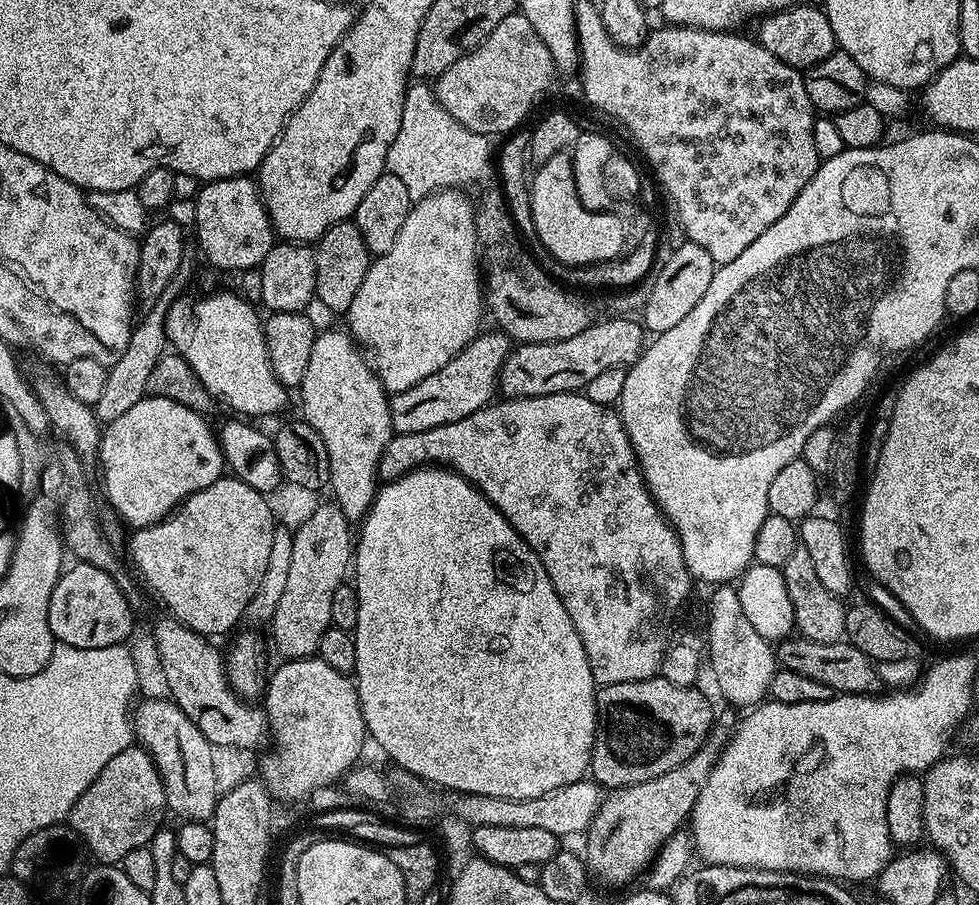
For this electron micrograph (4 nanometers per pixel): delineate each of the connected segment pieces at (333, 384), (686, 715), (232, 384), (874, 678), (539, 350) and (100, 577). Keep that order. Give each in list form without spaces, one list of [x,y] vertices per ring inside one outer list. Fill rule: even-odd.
[[[343,327],[332,328],[329,332],[321,331],[314,342],[314,350],[310,350],[310,363],[306,366],[306,378],[302,378],[298,395],[303,419],[307,420],[314,430],[318,430],[318,438],[322,438],[322,446],[326,446],[328,459],[328,484],[334,495],[334,503],[346,514],[349,522],[363,520],[370,510],[378,491],[378,462],[382,458],[382,450],[392,441],[392,419],[390,418],[389,393],[376,375],[375,367],[369,357],[358,347],[352,333]]]
[[[659,674],[649,680],[603,685],[596,693],[596,737],[592,747],[591,779],[611,790],[658,778],[666,774],[666,770],[674,770],[674,766],[686,762],[686,758],[703,746],[714,723],[712,704],[698,689],[696,686],[676,686]]]
[[[212,292],[204,296],[191,308],[184,298],[179,299],[166,314],[165,334],[167,343],[174,349],[175,355],[181,356],[194,370],[198,382],[206,386],[213,401],[233,408],[233,413],[248,416],[272,416],[288,404],[289,389],[274,374],[270,366],[270,356],[266,350],[264,320],[259,316],[257,305],[250,303],[243,296],[232,292]]]
[[[785,638],[775,645],[776,662],[780,668],[794,670],[794,674],[802,674],[806,678],[814,678],[814,682],[822,682],[822,686],[830,686],[833,692],[841,695],[869,695],[875,693],[880,686],[875,663],[862,650],[847,640],[838,643],[814,642],[803,638]]]
[[[620,316],[614,317],[613,320],[597,319],[586,330],[582,330],[582,334],[574,334],[574,338],[555,340],[553,344],[520,344],[513,347],[500,371],[499,391],[508,398],[580,392],[593,378],[598,378],[598,374],[603,374],[605,370],[635,364],[646,347],[645,329],[637,321],[636,324],[632,320],[623,320]]]
[[[73,563],[61,571],[58,582],[54,586],[54,594],[50,594],[50,630],[53,640],[65,644],[66,646],[78,646],[79,648],[101,648],[102,646],[114,646],[123,644],[132,632],[132,608],[129,597],[118,590],[118,585],[103,570],[98,570],[95,566],[83,563]]]

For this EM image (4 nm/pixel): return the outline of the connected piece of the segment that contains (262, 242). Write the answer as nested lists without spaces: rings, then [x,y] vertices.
[[[251,175],[231,176],[221,180],[209,180],[196,194],[196,240],[204,251],[204,256],[216,268],[225,268],[228,272],[240,274],[247,268],[259,268],[260,263],[270,254],[274,243],[272,220],[260,197],[260,185]]]

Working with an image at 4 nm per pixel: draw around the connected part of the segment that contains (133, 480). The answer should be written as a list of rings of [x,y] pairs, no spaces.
[[[145,395],[143,400],[134,402],[134,406],[130,406],[130,410],[126,410],[126,414],[120,415],[119,418],[114,418],[114,422],[110,422],[103,429],[100,437],[98,461],[100,460],[100,480],[104,483],[104,496],[108,499],[109,506],[129,524],[129,529],[135,530],[145,528],[151,524],[157,524],[165,516],[171,516],[181,502],[190,494],[194,494],[198,490],[206,490],[206,486],[210,486],[214,481],[220,479],[226,468],[224,455],[220,453],[220,441],[217,433],[204,420],[207,419],[201,413],[190,410],[190,406],[182,406],[182,402],[174,402],[170,398],[162,398],[161,396]]]

